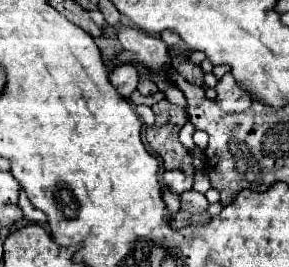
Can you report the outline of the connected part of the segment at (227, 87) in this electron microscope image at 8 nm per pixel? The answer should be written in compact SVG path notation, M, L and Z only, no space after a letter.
M225 73L215 86L217 91L217 97L215 97L215 103L225 111L225 113L241 113L241 111L247 111L251 101L249 101L249 95L235 83L235 79Z

